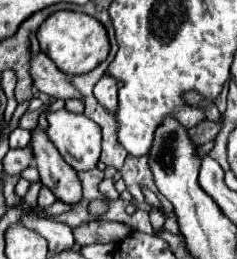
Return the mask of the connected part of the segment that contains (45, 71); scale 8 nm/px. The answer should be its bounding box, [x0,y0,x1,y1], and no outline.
[30,51,80,99]

